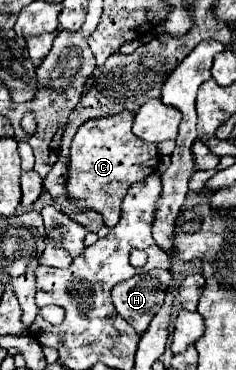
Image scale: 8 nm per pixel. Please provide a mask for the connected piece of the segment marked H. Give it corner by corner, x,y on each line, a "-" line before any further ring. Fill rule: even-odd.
152,270
136,274
112,288
112,302
116,312
138,332
144,334
152,316
164,304
172,282
170,270

